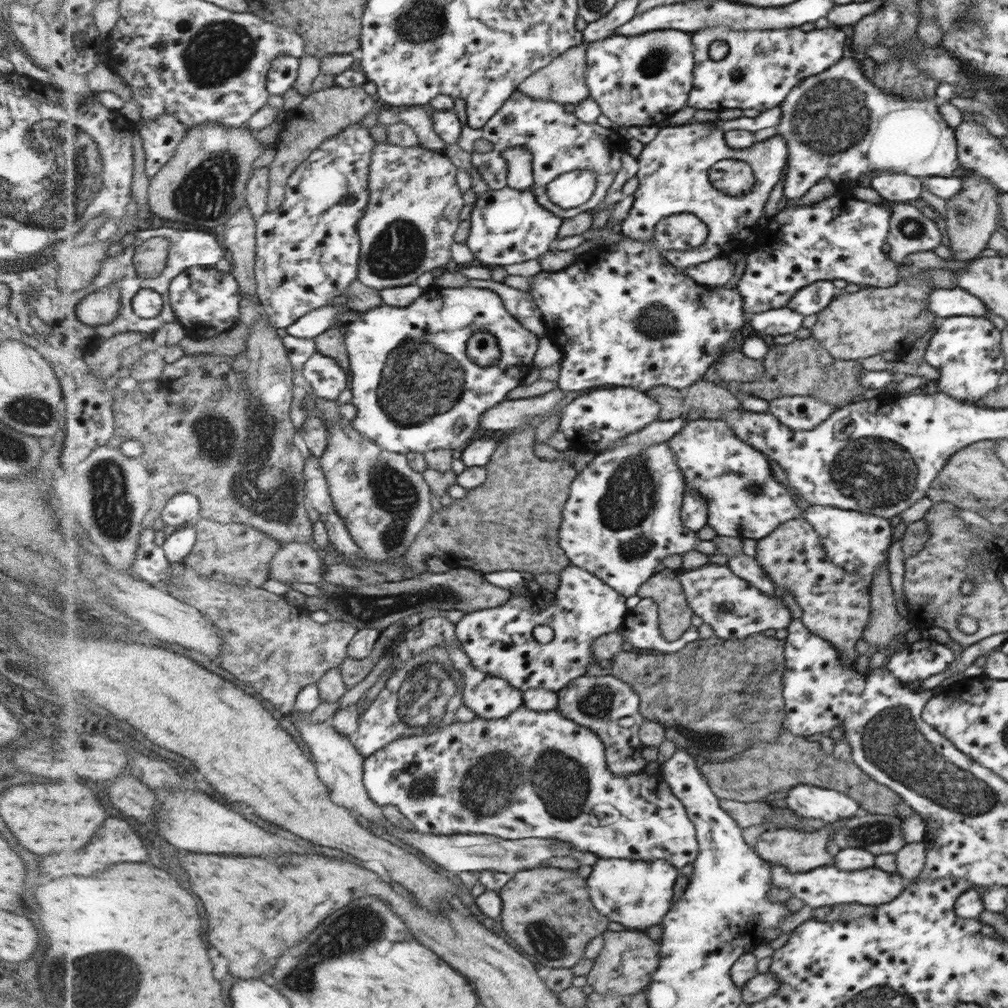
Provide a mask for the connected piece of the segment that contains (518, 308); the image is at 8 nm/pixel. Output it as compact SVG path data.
M469 279L469 286L473 288L487 288L497 292L501 296L507 312L515 316L523 324L523 328L527 328L539 338L545 335L543 316L529 292L511 288L511 286L491 279Z

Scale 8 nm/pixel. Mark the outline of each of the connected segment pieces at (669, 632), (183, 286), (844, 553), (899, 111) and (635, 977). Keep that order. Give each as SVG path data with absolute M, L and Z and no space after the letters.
M663 569L640 588L638 596L657 601L661 632L667 640L679 640L692 626L691 616L694 612L684 593L679 570Z
M192 266L170 284L170 303L176 318L185 327L186 334L197 340L220 335L237 325L243 298L240 284L231 270L225 273L213 267Z
M825 504L809 505L801 518L812 526L817 536L820 536L829 560L848 573L855 573L867 585L870 584L876 570L887 563L883 560L883 554L891 544L891 526L887 518Z
M842 58L835 65L828 68L827 71L820 72L816 75L811 75L801 79L799 83L795 84L793 88L785 95L783 102L779 104L781 116L779 122L775 125L775 135L782 138L788 152L786 160L786 167L784 168L783 197L789 200L799 200L801 196L805 196L805 192L809 188L815 187L817 181L822 178L828 178L836 185L838 192L844 194L851 194L854 188L858 187L859 178L861 176L873 176L878 172L890 172L891 174L907 174L909 176L928 177L928 176L942 176L942 177L957 177L965 168L962 168L959 159L959 145L957 144L956 132L949 124L945 123L945 116L941 116L942 99L936 95L928 96L927 98L913 99L907 97L895 96L893 93L885 93L879 87L876 87L870 80L861 73L860 65L857 60L853 58Z
M606 931L605 946L594 959L593 969L586 975L587 983L601 994L620 994L627 999L640 993L652 982L656 970L660 967L662 947L660 940L651 940L645 932Z

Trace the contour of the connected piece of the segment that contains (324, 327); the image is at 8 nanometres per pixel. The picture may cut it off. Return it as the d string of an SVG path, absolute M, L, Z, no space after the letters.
M346 304L324 306L308 312L296 323L286 328L286 332L297 338L317 338L334 326L334 322L342 312L350 311Z

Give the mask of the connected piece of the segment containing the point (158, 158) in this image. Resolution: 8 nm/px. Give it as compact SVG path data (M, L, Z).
M173 114L139 122L139 134L146 155L145 173L153 178L172 158L189 126Z

